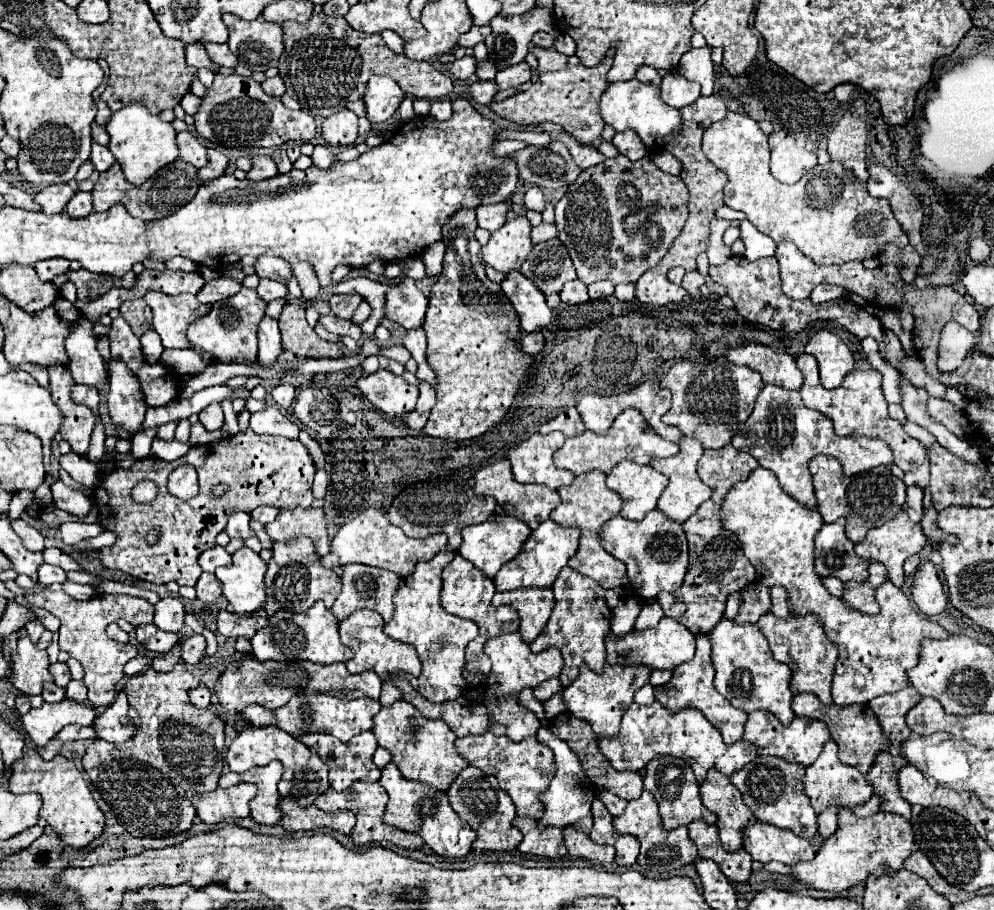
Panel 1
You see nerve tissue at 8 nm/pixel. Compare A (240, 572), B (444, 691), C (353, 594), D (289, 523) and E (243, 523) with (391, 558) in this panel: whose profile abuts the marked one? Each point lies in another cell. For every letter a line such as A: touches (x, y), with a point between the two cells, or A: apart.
A: apart
B: touches (423, 562)
C: touches (372, 566)
D: touches (329, 549)
E: apart

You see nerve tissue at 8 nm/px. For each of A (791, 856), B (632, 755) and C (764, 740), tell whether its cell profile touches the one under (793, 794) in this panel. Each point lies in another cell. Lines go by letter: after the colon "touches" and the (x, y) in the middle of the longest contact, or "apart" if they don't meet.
A: touches (784, 829)
B: touches (743, 767)
C: touches (782, 759)

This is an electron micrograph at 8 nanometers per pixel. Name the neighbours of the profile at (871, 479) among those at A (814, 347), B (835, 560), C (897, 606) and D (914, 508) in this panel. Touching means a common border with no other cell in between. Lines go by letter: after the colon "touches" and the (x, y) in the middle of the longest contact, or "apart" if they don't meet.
A: apart
B: touches (837, 519)
C: touches (820, 515)
D: touches (905, 498)

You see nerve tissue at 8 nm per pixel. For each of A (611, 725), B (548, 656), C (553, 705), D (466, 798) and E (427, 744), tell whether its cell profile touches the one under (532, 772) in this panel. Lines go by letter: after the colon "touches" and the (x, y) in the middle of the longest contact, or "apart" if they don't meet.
A: apart
B: touches (509, 738)
C: apart
D: touches (499, 786)
E: touches (459, 754)

